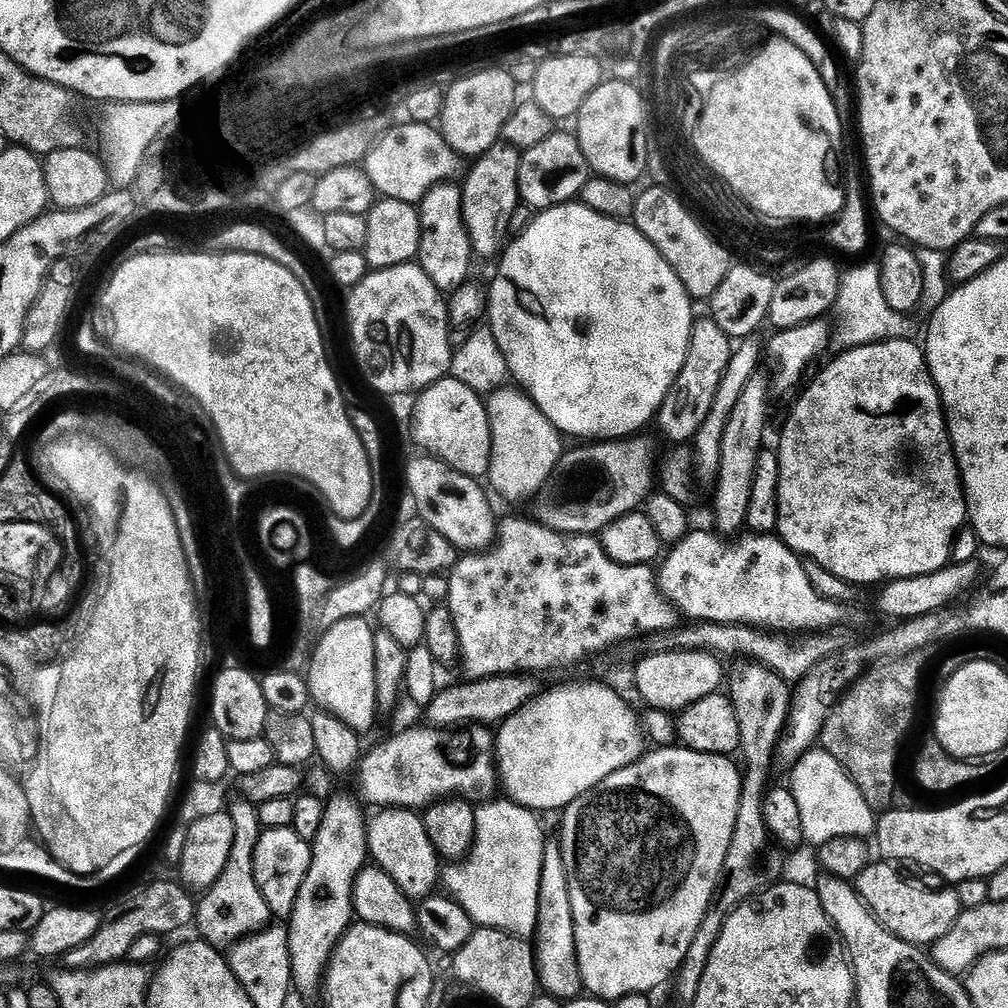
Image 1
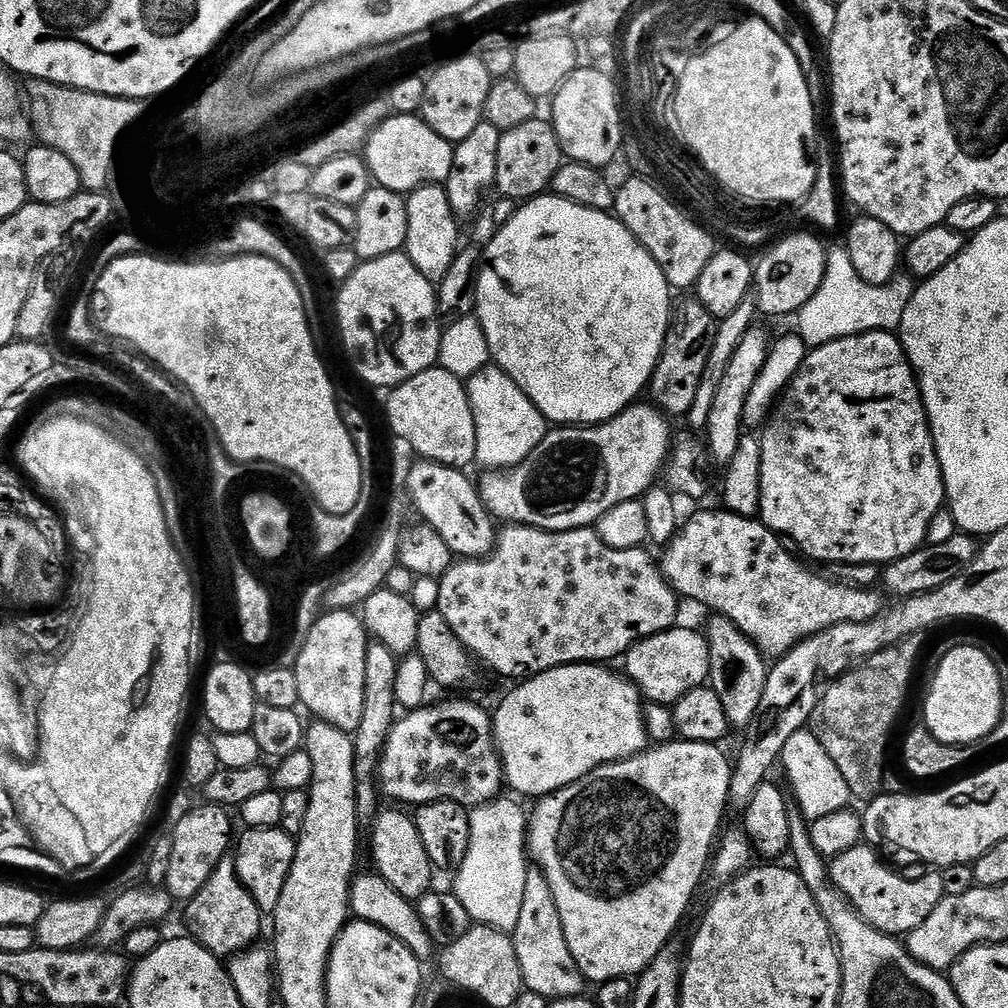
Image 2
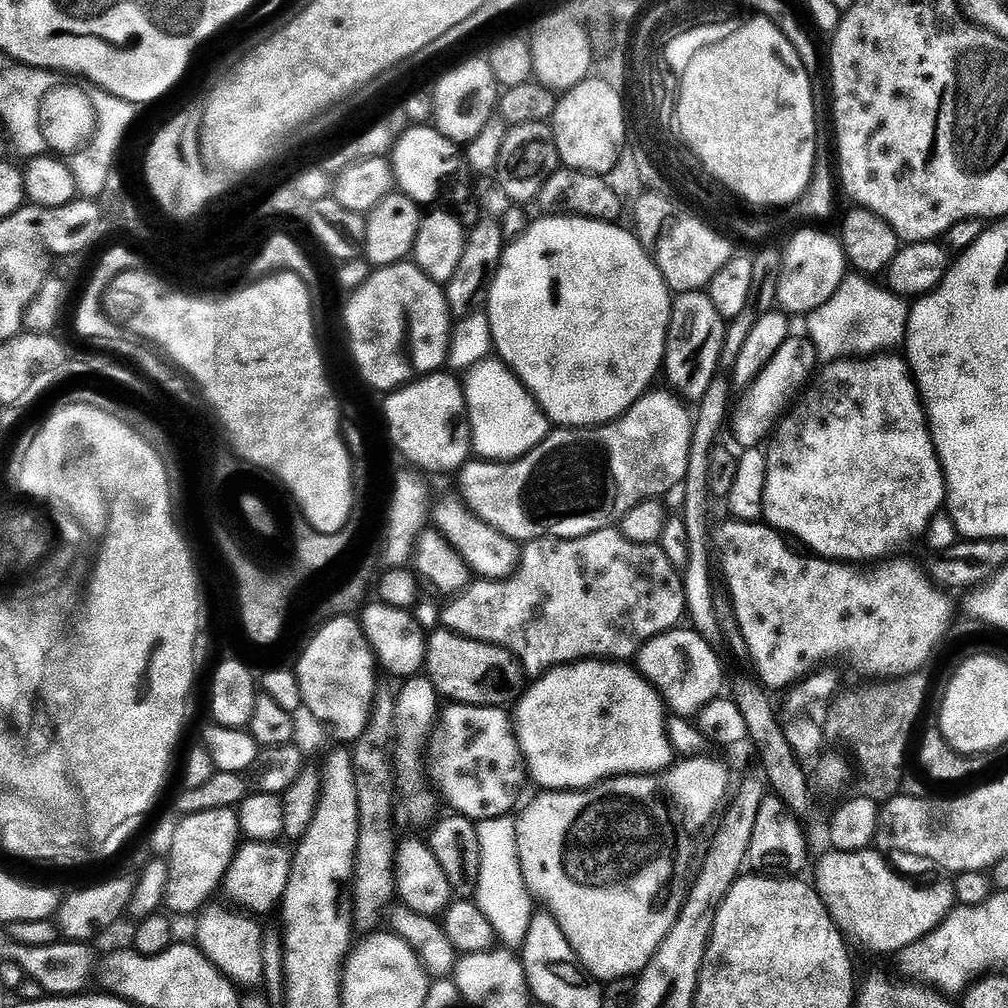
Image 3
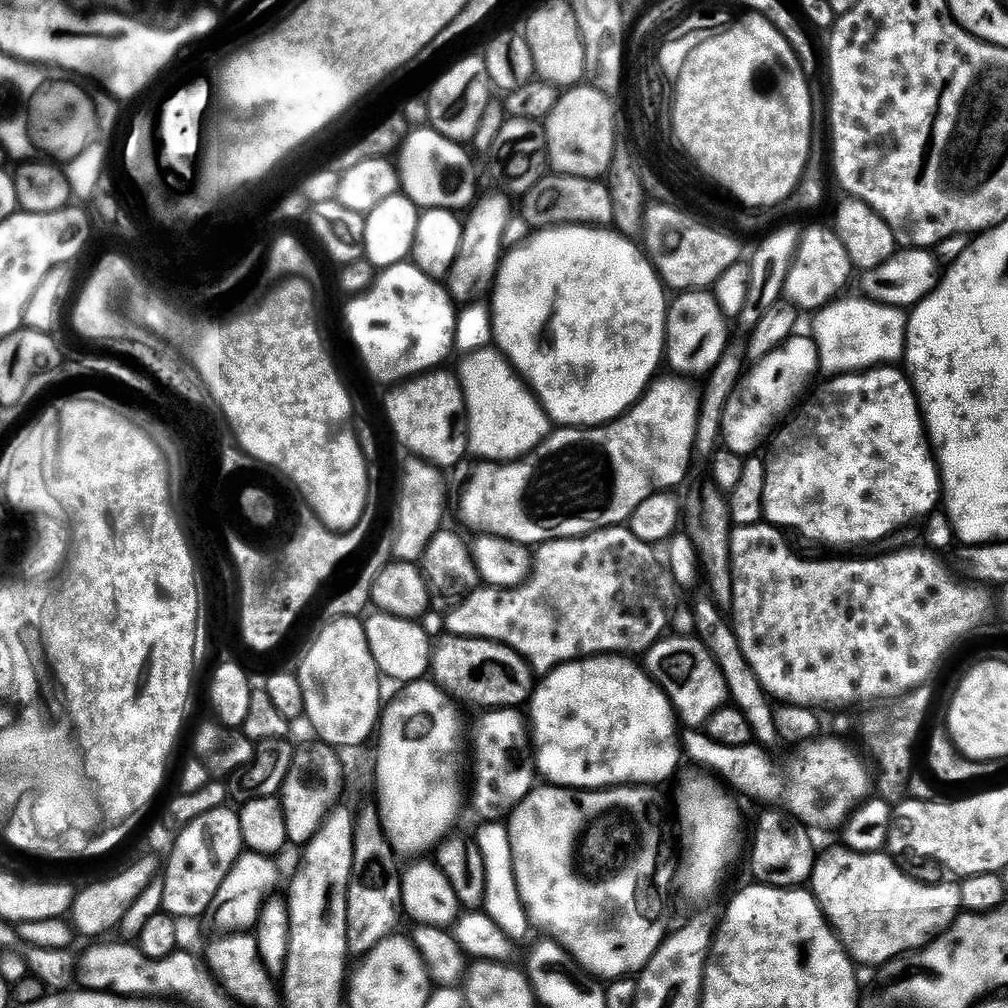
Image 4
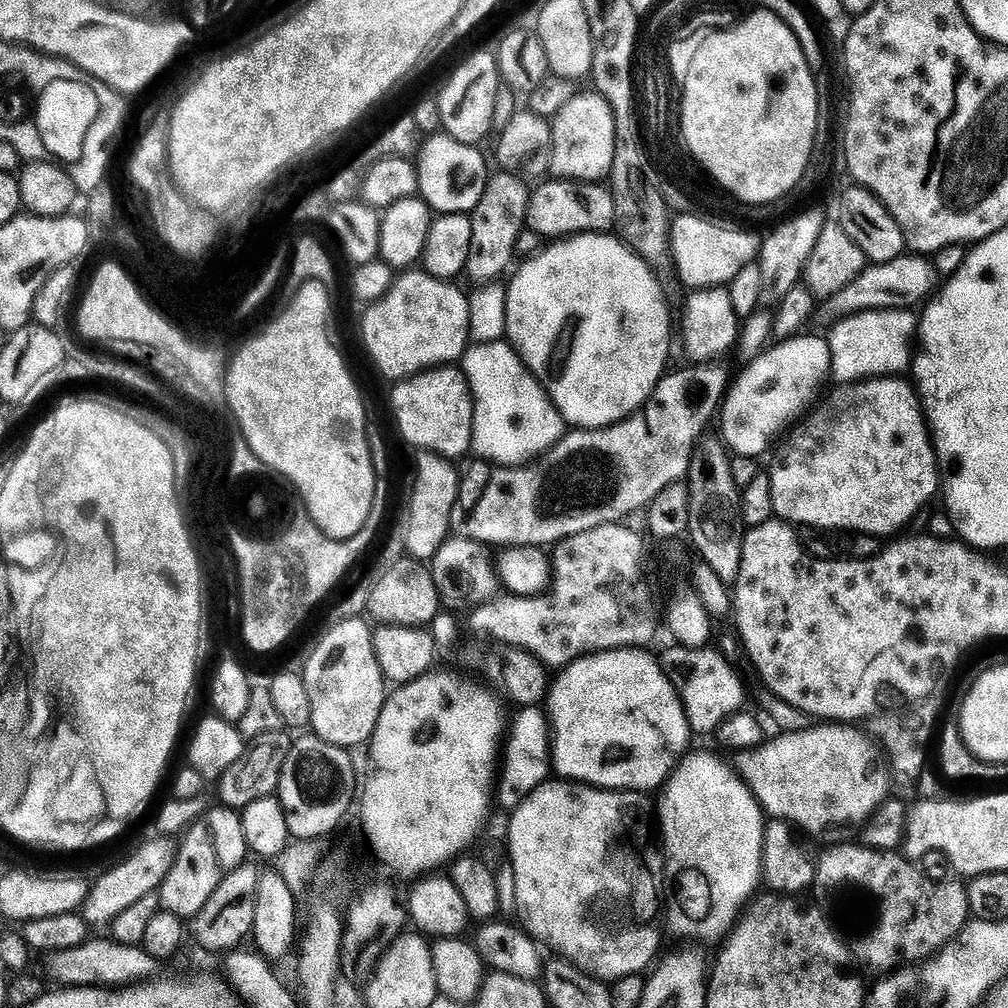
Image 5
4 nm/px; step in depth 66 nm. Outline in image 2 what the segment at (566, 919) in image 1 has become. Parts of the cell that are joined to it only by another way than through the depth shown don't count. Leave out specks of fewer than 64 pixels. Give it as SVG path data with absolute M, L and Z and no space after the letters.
M532 874L528 877L522 914L514 929L514 943L524 975L524 987L529 993L532 991L548 996L549 1001L570 1000L585 995L586 981L570 954L554 894L543 875Z

